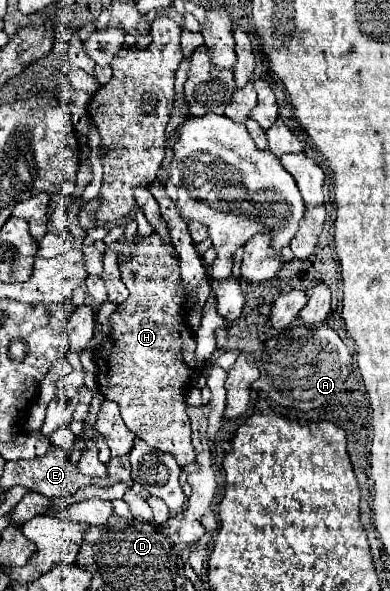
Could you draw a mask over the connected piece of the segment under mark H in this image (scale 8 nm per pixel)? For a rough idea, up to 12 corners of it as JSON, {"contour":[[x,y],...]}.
{"contour":[[175,248],[119,266],[129,298],[93,350],[99,392],[179,466],[195,462],[195,360]]}

